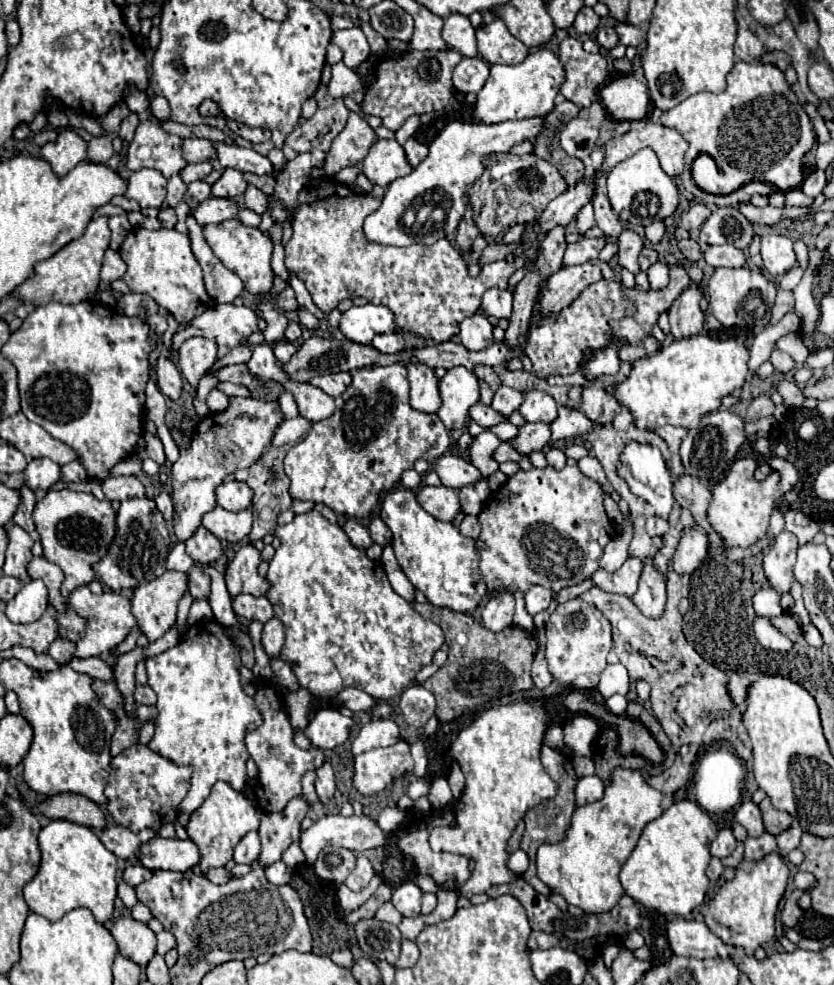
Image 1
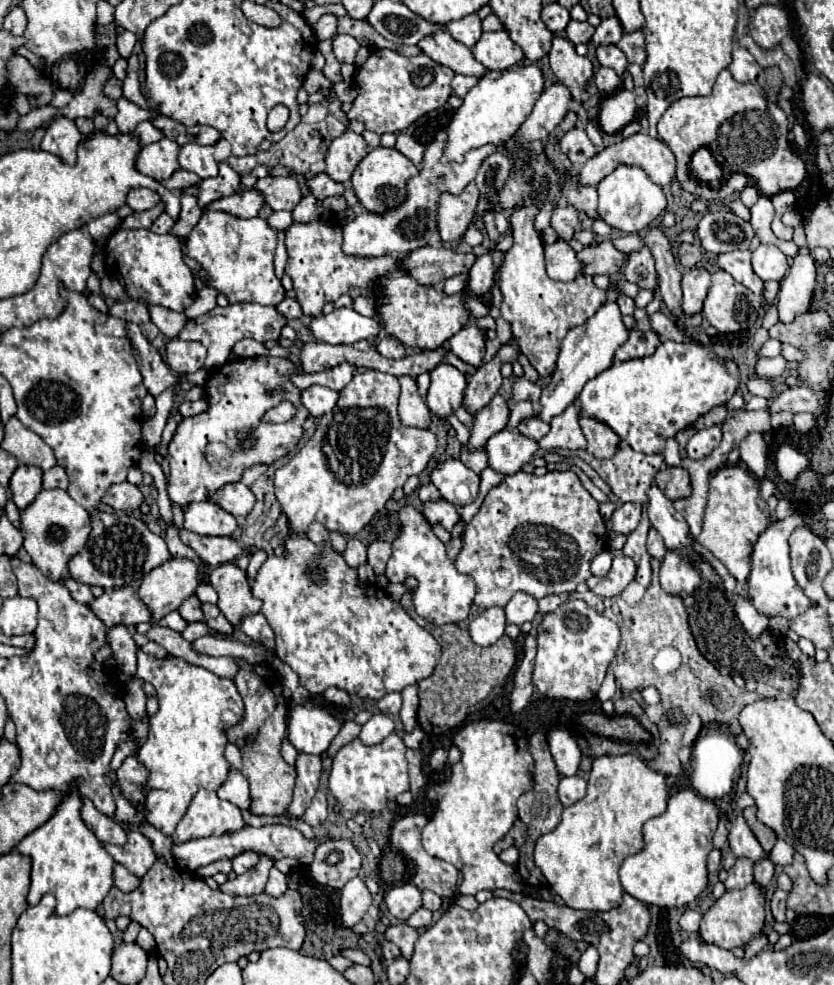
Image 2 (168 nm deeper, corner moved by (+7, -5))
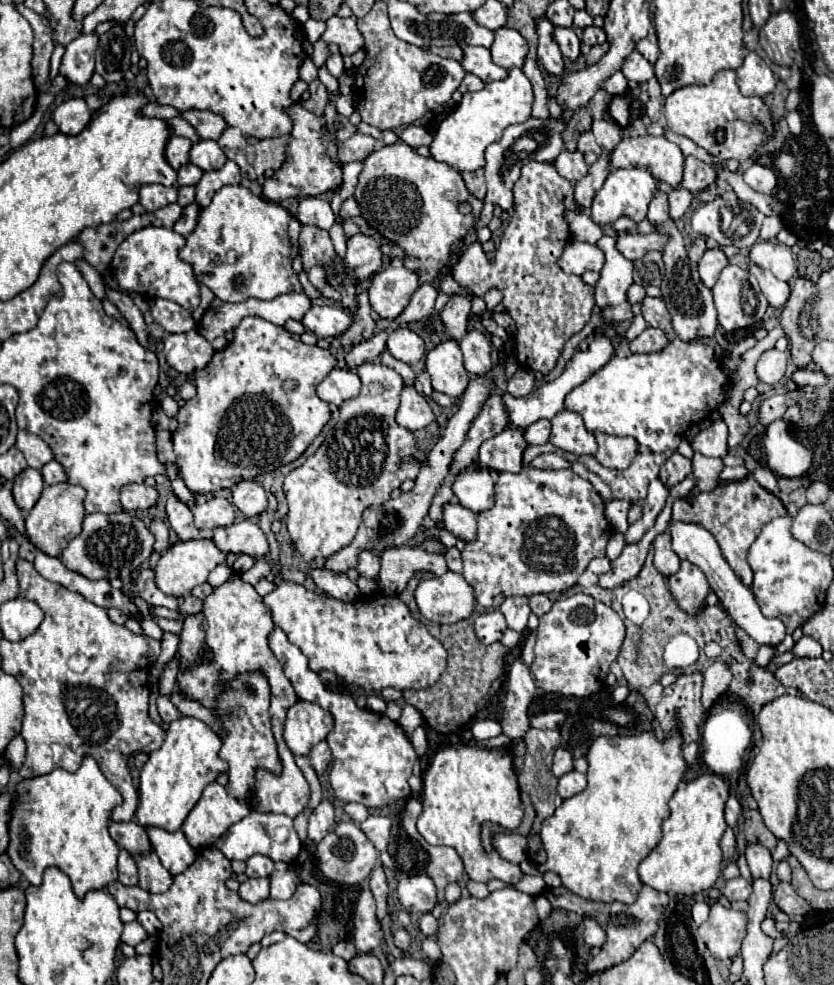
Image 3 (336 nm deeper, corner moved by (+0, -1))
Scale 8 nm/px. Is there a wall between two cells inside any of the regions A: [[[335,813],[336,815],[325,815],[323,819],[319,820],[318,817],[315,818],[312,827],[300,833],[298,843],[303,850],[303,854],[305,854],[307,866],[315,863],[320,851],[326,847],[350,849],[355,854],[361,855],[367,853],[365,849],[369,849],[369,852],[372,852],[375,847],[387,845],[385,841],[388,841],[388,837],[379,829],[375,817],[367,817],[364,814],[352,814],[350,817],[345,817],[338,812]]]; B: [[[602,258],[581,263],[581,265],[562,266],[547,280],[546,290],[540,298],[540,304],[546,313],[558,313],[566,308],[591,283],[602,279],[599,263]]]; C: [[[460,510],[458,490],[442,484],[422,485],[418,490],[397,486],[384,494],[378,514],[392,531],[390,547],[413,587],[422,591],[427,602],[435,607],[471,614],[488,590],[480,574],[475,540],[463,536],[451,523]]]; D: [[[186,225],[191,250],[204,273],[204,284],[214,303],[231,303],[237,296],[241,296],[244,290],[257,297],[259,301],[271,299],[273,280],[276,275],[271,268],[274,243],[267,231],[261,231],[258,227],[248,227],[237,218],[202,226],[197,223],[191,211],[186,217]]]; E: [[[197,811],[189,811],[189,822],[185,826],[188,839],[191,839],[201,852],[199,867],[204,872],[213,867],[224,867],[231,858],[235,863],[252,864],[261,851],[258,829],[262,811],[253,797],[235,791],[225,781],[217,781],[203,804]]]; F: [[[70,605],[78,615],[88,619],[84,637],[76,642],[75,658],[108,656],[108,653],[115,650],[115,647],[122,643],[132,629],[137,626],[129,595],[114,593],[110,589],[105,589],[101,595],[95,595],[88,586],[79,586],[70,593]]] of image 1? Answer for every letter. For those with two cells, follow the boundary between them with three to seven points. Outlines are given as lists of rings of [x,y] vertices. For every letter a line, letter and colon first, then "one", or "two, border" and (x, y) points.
A: one
B: one
C: two, border (416, 490), (416, 500), (428, 512), (440, 520), (450, 522)
D: two, border (203, 226), (202, 237), (204, 241), (210, 250), (238, 278), (244, 289)
E: two, border (257, 831), (249, 830), (236, 843), (232, 857)
F: one

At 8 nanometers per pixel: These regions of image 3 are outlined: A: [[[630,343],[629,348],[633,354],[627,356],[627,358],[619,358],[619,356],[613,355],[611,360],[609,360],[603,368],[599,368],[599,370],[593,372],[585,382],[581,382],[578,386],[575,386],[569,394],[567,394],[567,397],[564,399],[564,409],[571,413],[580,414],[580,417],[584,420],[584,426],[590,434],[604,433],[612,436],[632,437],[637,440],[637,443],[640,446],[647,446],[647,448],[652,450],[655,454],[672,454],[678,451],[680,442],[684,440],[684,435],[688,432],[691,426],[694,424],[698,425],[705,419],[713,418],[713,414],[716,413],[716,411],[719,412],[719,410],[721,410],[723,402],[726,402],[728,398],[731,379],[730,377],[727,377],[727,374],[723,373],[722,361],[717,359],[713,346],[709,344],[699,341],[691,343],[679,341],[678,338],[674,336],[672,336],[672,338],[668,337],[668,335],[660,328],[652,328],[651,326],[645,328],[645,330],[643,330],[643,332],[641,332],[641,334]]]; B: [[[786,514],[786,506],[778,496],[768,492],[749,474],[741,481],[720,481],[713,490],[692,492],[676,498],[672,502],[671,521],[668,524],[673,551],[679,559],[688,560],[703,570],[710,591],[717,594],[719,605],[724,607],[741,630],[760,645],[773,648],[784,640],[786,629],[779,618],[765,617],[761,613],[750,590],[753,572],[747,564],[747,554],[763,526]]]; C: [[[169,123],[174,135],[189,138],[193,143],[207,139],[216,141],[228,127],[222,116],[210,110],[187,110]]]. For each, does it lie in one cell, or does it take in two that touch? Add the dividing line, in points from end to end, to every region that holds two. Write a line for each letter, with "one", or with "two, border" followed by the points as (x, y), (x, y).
A: two, border (671, 338), (658, 351), (633, 353)
B: two, border (671, 521), (698, 523), (704, 527), (714, 538), (726, 563), (749, 588)
C: two, border (181, 117), (193, 128), (202, 139)

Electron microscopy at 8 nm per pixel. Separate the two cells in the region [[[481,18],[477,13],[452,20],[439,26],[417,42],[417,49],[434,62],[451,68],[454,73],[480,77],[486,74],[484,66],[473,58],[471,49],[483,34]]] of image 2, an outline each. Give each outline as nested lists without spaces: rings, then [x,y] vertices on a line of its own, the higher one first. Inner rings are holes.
[[[474,13],[464,16],[460,20],[452,20],[445,24],[444,27],[456,42],[460,42],[460,45],[472,49],[483,34],[482,22],[477,13]]]
[[[444,26],[427,34],[417,42],[417,49],[432,58],[434,62],[451,68],[454,73],[480,77],[486,74],[484,66],[473,58],[471,48],[456,42]]]

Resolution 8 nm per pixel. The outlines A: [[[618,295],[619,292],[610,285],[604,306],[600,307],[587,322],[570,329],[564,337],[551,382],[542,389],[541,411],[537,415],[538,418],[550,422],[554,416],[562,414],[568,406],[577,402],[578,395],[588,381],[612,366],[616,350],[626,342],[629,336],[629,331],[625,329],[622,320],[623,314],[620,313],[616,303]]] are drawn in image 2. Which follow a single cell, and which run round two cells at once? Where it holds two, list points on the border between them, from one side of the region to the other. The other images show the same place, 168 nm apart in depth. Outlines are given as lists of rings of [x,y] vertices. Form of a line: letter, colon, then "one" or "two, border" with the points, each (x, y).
A: one

